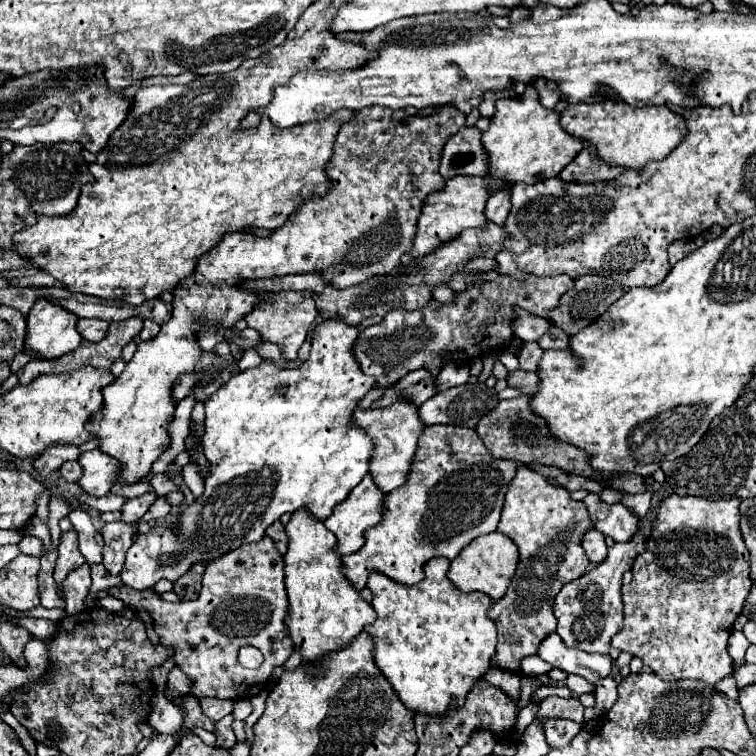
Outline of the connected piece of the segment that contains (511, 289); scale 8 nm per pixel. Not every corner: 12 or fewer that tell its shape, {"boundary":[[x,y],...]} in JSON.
{"boundary":[[503,275],[453,305],[391,311],[357,361],[393,385],[417,369],[503,351],[511,307],[549,317],[567,275]]}

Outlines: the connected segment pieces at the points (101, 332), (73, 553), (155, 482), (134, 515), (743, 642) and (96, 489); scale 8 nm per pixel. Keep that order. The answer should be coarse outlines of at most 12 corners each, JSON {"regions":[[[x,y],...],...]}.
{"regions":[[[79,319],[83,339],[101,341],[109,329],[101,319]],[[77,531],[61,535],[55,583],[63,599],[63,579],[81,567],[85,557],[77,547]],[[159,473],[151,479],[151,485],[157,495],[169,495],[179,491],[179,487]],[[155,493],[127,499],[121,507],[123,521],[133,523],[149,511]],[[733,631],[729,637],[729,655],[737,665],[745,663],[749,647],[743,631]],[[101,449],[79,457],[81,489],[107,495],[121,463]]]}

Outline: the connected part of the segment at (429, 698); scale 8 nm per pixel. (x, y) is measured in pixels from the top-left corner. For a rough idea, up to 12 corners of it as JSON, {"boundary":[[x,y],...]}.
{"boundary":[[445,557],[417,585],[371,571],[375,663],[443,715],[491,669],[487,593]]}

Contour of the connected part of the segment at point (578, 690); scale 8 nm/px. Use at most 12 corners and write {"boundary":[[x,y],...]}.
{"boundary":[[567,677],[575,697],[593,693],[593,683],[583,677]]}

